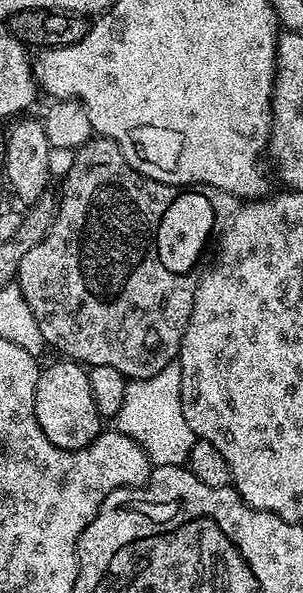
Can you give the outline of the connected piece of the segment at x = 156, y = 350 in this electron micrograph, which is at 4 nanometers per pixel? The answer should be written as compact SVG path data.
M91 138L73 153L74 161L66 172L66 181L62 184L62 196L58 200L58 217L52 222L52 230L48 230L48 238L40 242L40 246L32 246L28 250L24 262L20 262L20 270L16 283L39 323L40 333L45 343L55 348L58 354L69 358L83 366L113 366L120 370L130 380L152 378L152 374L160 374L164 366L175 363L178 351L184 338L184 330L190 321L192 306L196 298L199 277L193 276L194 267L202 260L202 251L206 248L206 239L214 228L214 212L233 214L240 207L239 197L232 192L220 192L217 188L208 188L205 184L196 184L193 187L181 184L162 184L158 180L149 180L141 172L137 172L124 158L120 146L115 140L105 138Z

